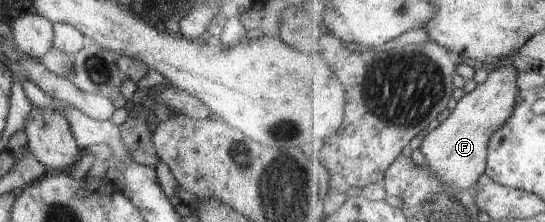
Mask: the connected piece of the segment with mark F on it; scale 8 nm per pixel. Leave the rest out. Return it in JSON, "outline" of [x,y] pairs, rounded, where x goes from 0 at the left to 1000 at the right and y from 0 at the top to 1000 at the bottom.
{"outline":[[[939,293],[901,302],[895,356],[846,441],[817,545],[796,563],[774,613],[772,685],[807,815],[833,833],[837,851],[862,851],[879,829],[894,761],[899,617],[928,563],[950,464],[952,338]]]}

